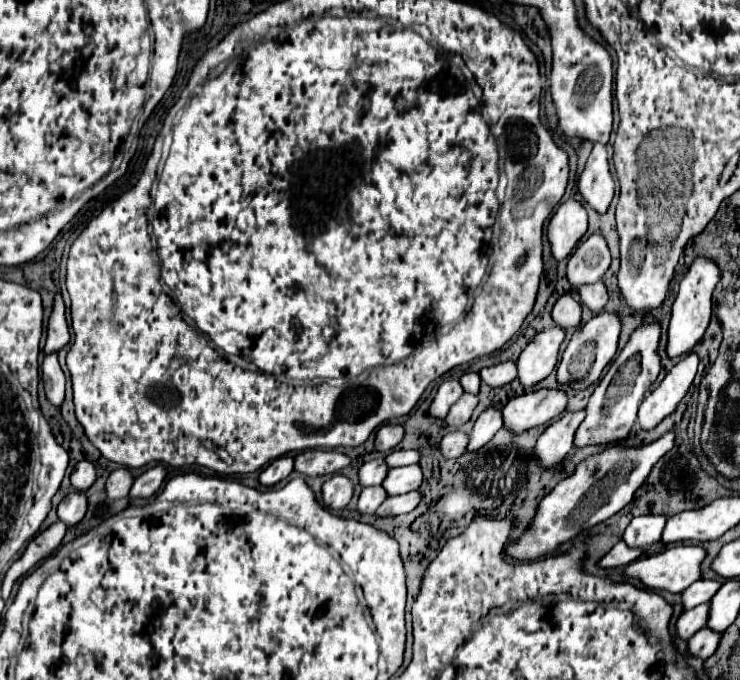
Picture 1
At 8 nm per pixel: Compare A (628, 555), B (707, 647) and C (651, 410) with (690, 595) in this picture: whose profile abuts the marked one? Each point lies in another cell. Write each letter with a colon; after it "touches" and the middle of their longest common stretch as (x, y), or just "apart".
A: apart
B: apart
C: apart

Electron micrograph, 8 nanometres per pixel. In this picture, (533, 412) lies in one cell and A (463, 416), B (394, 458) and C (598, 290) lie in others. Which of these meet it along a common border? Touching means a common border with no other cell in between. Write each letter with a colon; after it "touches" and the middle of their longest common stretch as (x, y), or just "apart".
A: apart
B: apart
C: apart

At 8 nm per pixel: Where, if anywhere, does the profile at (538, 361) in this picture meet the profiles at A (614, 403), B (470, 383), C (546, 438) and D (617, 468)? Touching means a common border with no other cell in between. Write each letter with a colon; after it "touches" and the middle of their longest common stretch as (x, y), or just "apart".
A: apart
B: apart
C: apart
D: apart

